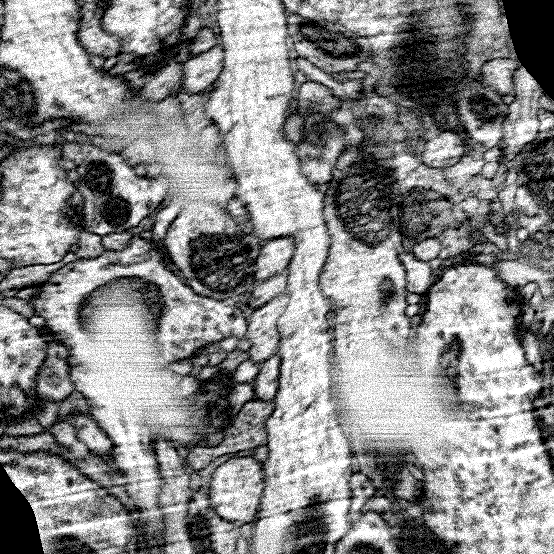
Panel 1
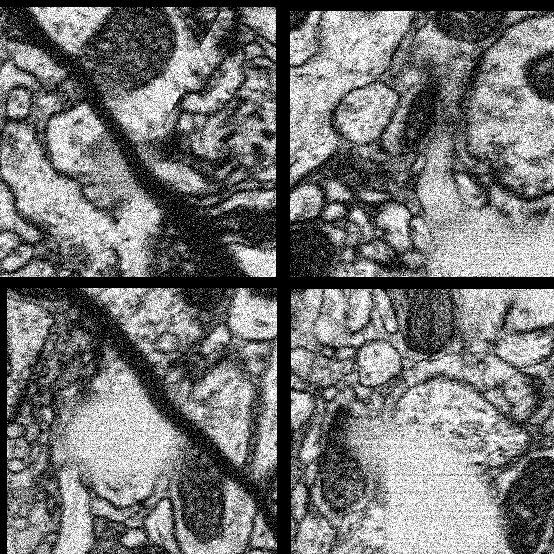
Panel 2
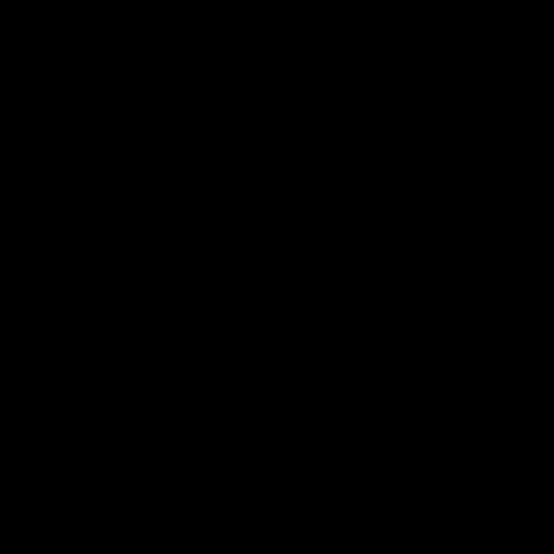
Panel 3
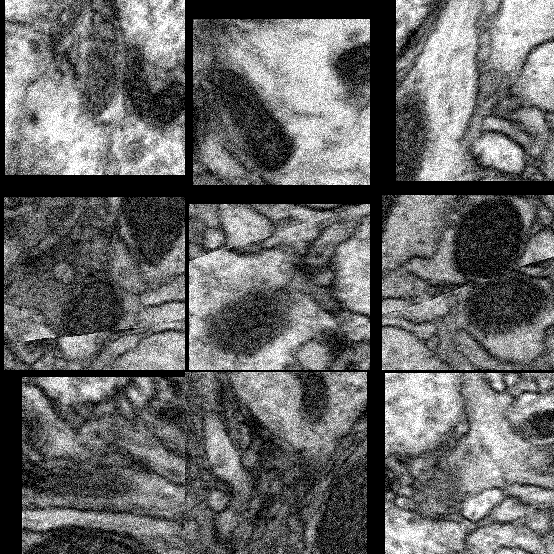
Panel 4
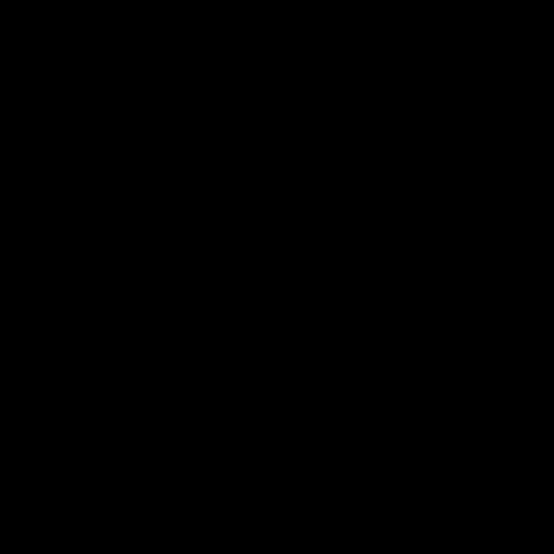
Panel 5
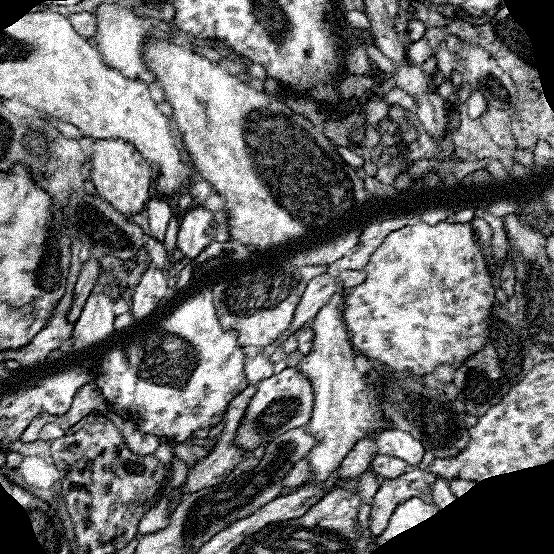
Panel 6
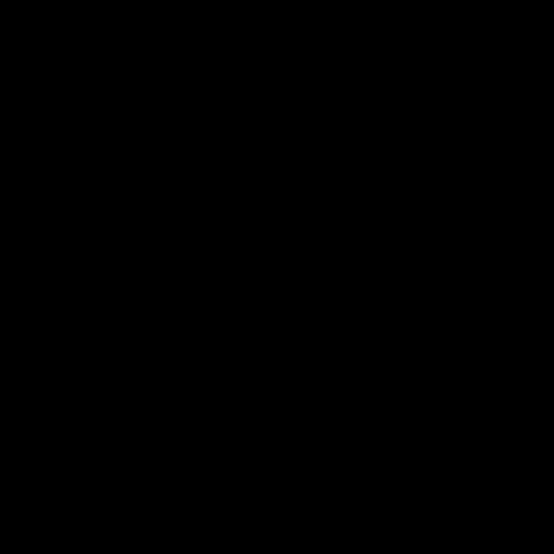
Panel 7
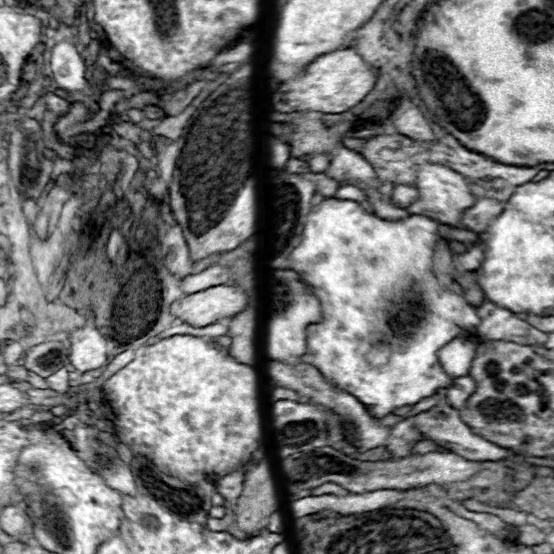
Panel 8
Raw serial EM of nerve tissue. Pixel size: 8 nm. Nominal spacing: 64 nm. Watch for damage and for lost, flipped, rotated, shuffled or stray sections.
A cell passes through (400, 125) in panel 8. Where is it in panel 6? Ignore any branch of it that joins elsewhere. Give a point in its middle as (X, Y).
(87, 279)

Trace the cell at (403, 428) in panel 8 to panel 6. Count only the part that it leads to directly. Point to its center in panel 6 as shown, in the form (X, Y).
(189, 454)

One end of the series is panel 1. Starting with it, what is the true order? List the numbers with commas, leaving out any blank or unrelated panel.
1, 2, 6, 4, 8

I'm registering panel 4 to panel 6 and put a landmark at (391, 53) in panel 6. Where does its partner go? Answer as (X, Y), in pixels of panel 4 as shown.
(244, 503)

